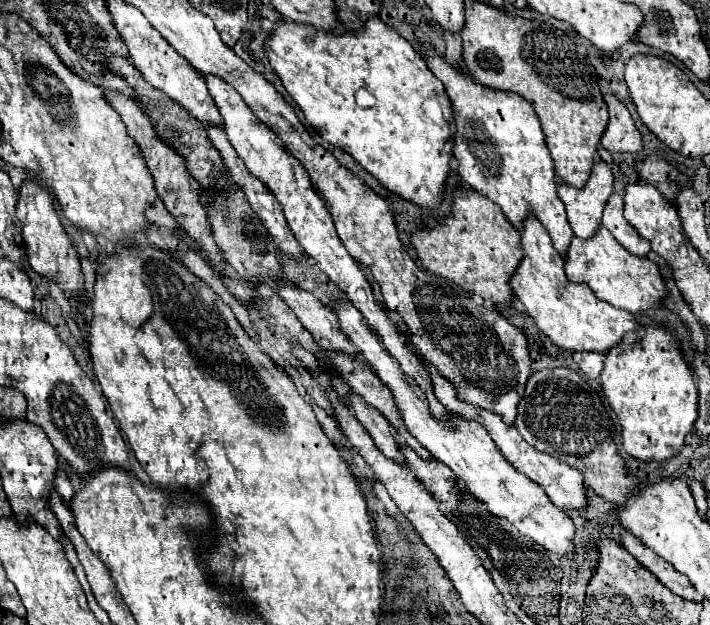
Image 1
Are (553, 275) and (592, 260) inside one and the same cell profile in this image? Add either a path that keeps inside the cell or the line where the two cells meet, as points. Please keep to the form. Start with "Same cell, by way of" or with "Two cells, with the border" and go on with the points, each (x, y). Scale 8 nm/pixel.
Two cells, with the border (564, 259), (564, 271), (567, 278), (574, 283), (587, 284), (593, 291), (593, 294), (601, 300)

